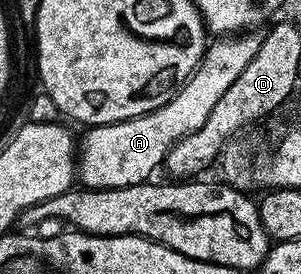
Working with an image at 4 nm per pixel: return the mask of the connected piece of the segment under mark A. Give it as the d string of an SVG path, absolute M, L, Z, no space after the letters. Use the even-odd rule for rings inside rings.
M236 33L208 42L207 50L197 69L183 82L168 103L153 113L133 117L129 121L106 123L100 127L87 127L77 143L77 179L84 188L121 189L129 185L148 182L155 170L164 166L172 145L197 133L205 125L213 105L221 101L229 85L241 77L245 65L253 61L257 49L261 49L263 35Z

